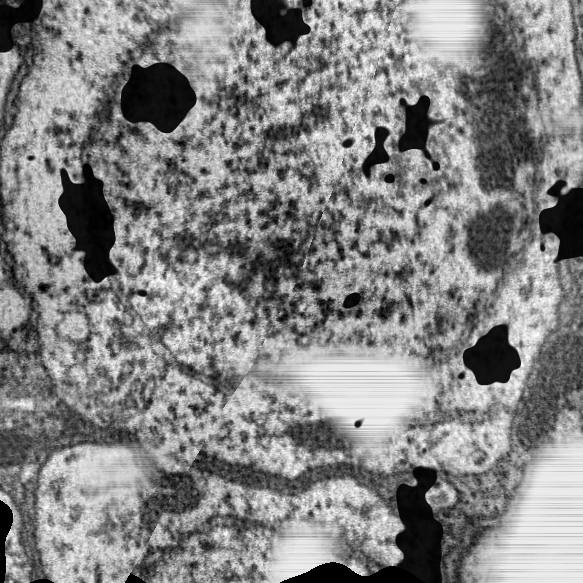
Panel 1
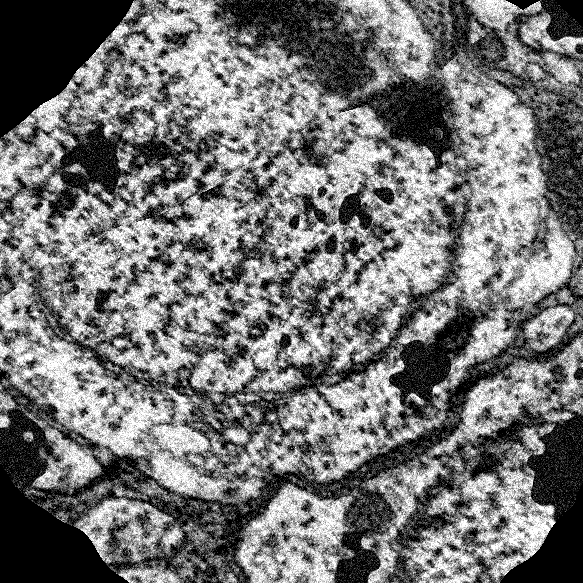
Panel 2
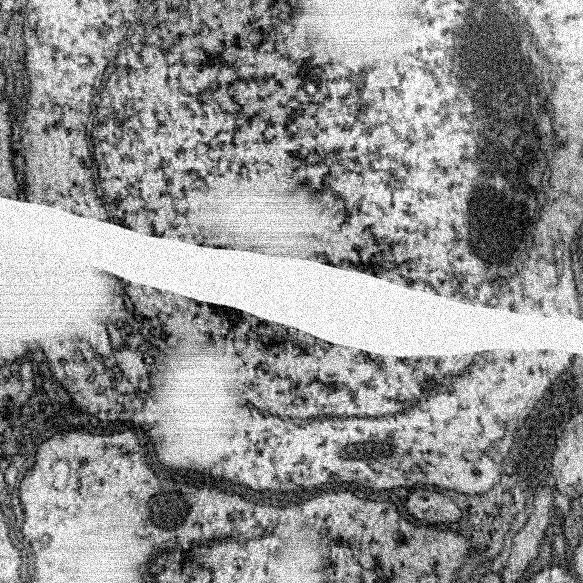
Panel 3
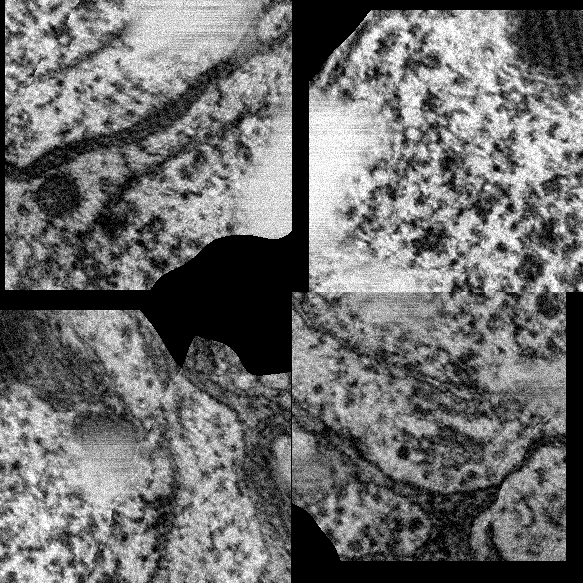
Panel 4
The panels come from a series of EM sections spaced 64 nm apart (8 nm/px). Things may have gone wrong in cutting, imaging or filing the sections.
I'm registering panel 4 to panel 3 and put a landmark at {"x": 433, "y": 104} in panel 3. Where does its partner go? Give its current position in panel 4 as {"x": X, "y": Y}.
{"x": 555, "y": 99}

